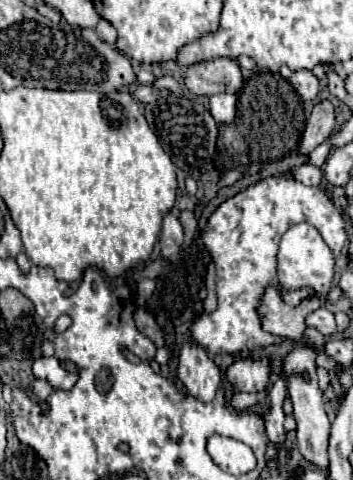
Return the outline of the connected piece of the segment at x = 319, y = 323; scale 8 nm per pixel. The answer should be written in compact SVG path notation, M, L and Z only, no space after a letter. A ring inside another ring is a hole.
M320 307L318 311L314 311L314 313L310 313L310 315L306 317L306 327L314 327L314 329L318 329L324 337L334 335L334 333L336 333L334 313L328 311L328 309L324 309L324 307Z

